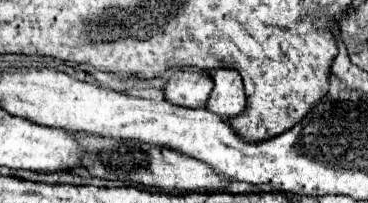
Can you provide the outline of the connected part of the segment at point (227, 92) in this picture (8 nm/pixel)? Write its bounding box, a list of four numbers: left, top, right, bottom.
[206,69,246,119]

